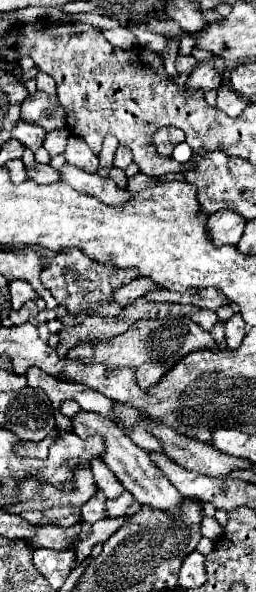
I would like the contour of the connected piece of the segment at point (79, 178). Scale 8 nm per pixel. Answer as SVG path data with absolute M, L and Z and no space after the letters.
M65 164L61 170L61 182L73 186L75 190L79 192L85 192L89 196L95 196L99 198L101 202L105 204L125 204L129 202L131 192L127 190L121 190L109 176L99 176L99 174L89 174L89 172L83 172L83 170L77 170L75 166L69 166Z

